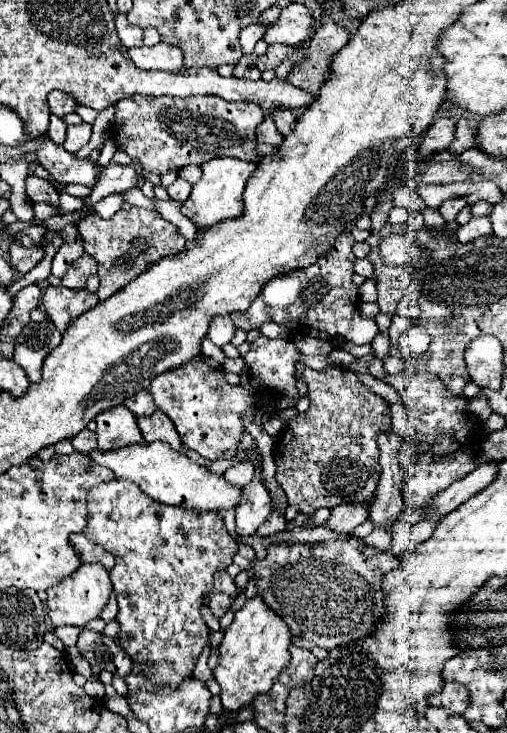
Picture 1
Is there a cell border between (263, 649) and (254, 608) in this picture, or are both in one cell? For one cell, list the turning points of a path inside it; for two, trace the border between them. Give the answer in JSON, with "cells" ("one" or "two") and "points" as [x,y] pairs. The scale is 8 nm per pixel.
{"cells":"one","points":[[269,625]]}

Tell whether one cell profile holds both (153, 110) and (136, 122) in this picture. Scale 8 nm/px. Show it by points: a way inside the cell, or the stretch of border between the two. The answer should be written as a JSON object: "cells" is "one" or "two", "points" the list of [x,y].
{"cells":"one","points":[[143,112]]}

